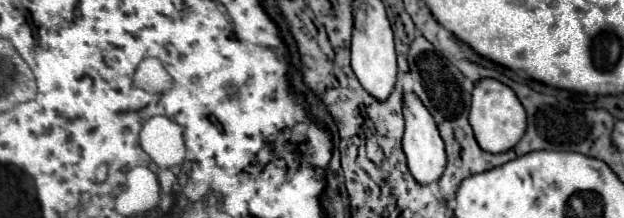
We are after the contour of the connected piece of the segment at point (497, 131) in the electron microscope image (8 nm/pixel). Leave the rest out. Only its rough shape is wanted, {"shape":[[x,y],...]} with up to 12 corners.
{"shape":[[496,79],[472,91],[470,125],[484,151],[512,149],[526,113]]}

